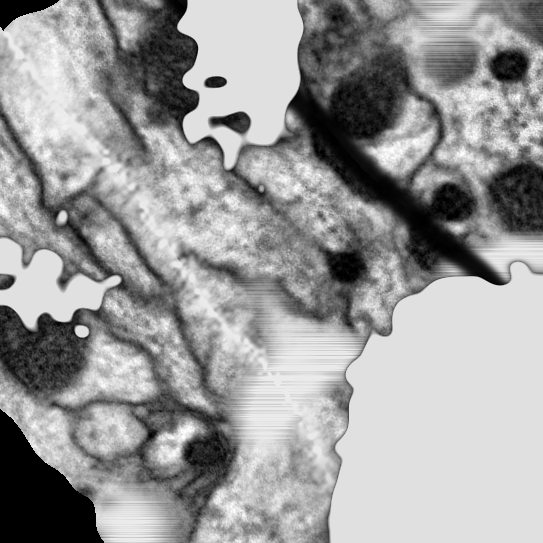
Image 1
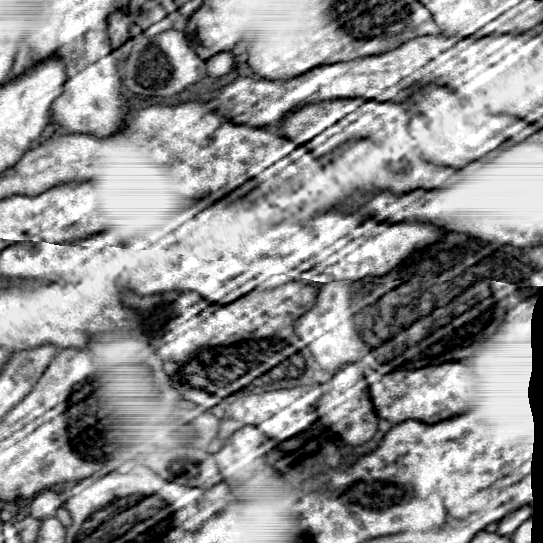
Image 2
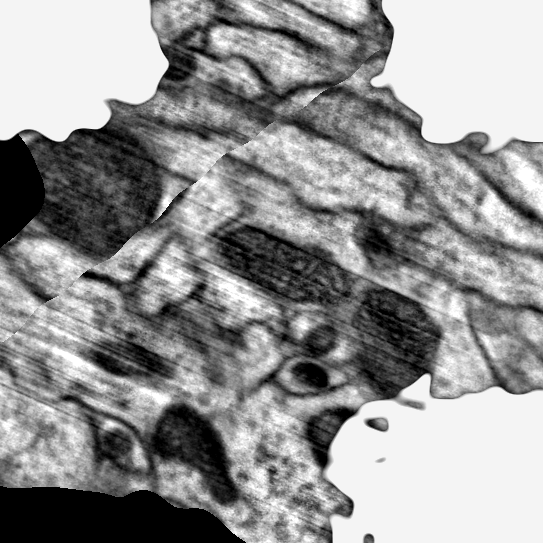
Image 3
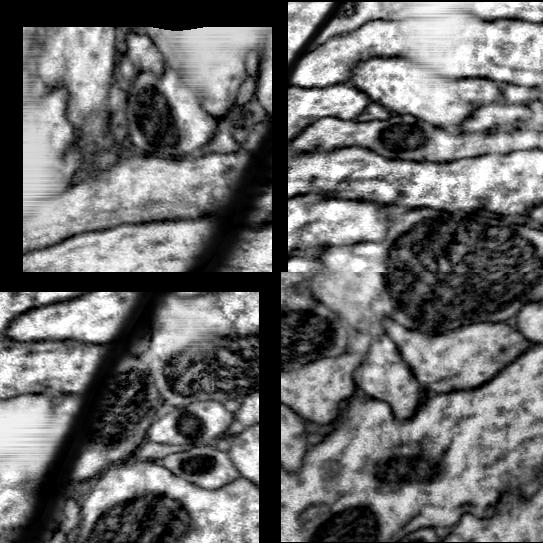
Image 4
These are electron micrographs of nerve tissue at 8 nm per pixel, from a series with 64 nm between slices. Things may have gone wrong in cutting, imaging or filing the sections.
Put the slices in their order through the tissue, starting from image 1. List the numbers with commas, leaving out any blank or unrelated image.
1, 2, 3, 4

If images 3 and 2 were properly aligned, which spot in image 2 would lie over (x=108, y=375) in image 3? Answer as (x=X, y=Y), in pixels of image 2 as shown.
(x=379, y=514)

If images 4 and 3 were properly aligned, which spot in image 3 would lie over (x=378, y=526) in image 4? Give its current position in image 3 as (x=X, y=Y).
(x=162, y=422)

